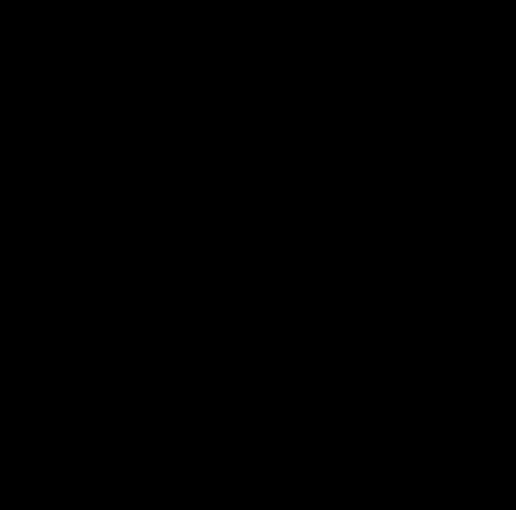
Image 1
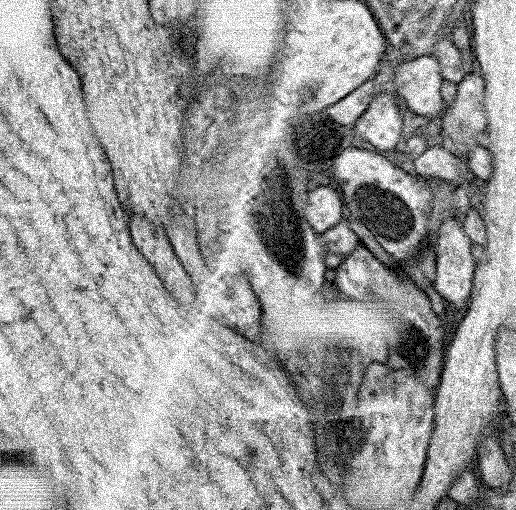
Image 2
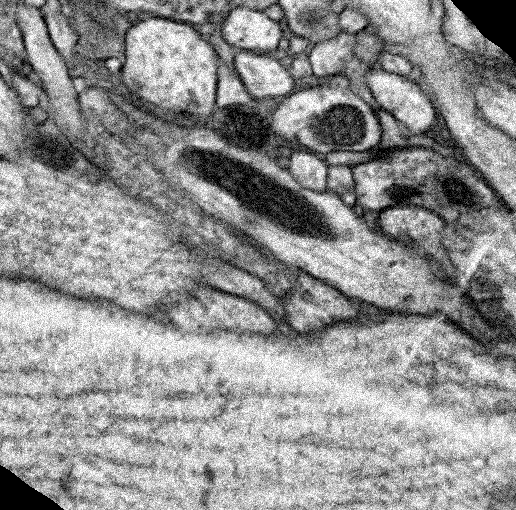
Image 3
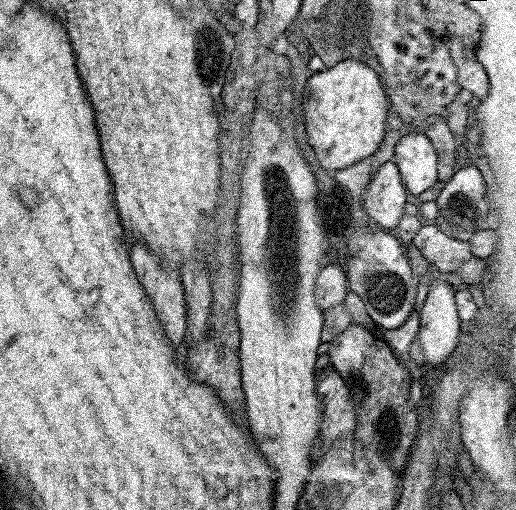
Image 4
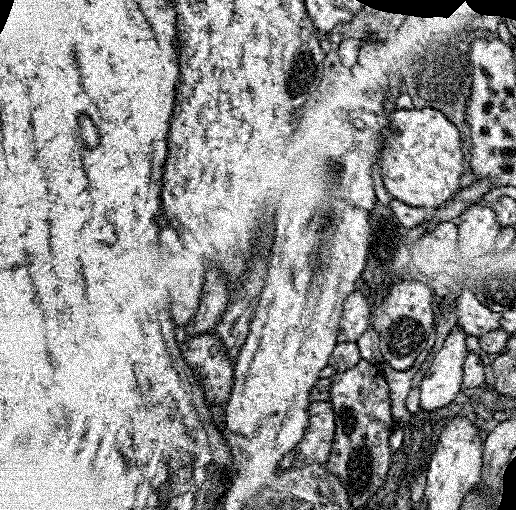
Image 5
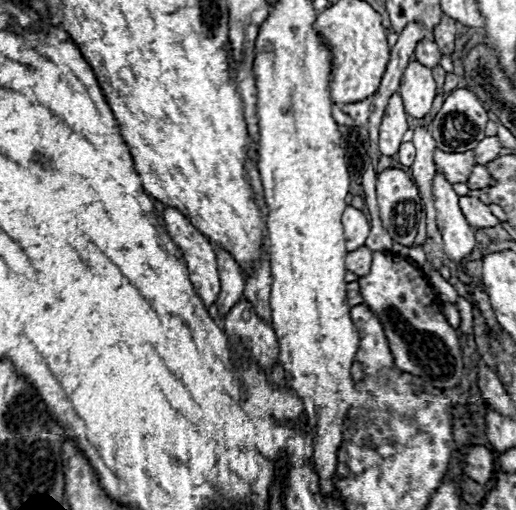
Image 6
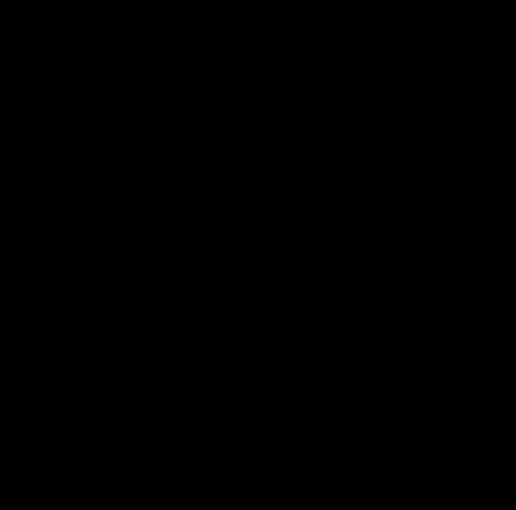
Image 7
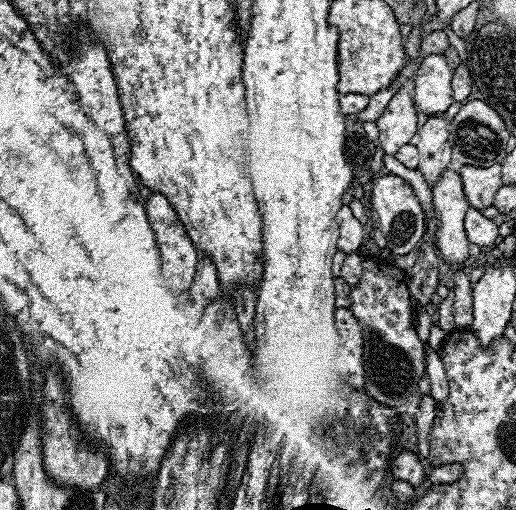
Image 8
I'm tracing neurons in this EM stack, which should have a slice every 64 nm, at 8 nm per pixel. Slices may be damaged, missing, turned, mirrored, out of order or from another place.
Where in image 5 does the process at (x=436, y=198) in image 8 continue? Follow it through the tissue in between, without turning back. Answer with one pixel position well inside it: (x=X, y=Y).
(x=442, y=385)

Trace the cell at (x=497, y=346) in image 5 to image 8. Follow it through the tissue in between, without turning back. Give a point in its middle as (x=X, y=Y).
(x=509, y=199)

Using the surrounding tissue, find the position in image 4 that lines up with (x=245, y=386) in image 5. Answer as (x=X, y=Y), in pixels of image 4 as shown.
(x=255, y=389)

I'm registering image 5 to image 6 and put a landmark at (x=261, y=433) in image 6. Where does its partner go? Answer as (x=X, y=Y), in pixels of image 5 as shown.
(x=171, y=462)

